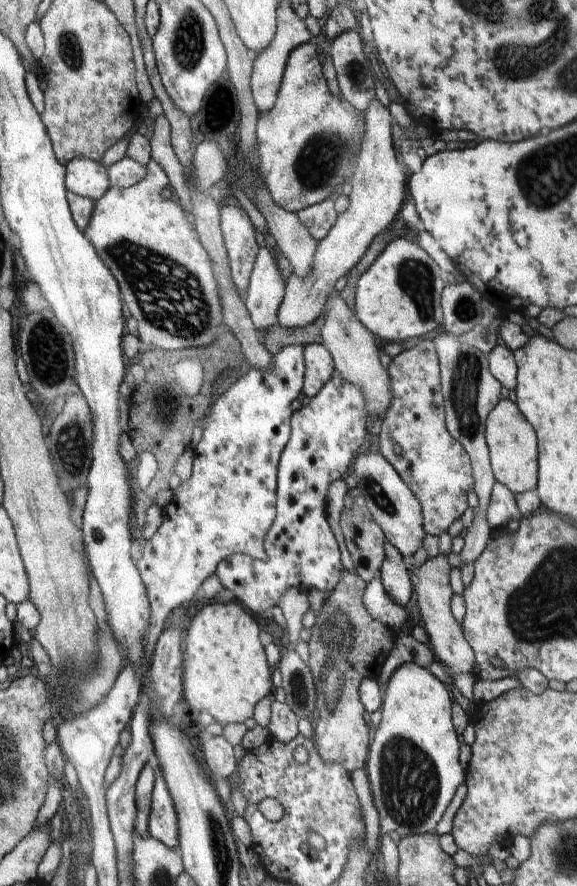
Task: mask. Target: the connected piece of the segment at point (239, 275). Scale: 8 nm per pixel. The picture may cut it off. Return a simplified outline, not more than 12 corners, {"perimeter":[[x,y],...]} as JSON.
{"perimeter":[[242,207],[219,214],[232,282],[248,288],[259,248]]}

